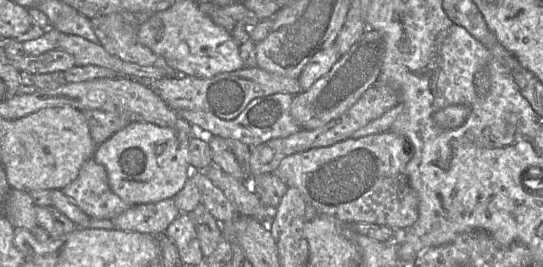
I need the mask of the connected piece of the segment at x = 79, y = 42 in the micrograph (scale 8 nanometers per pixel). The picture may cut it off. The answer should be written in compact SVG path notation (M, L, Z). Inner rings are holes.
M64 34L59 40L58 49L71 54L76 66L96 65L109 68L120 76L135 80L158 80L169 76L168 73L156 66L142 66L124 61L109 54L100 43L76 36Z

